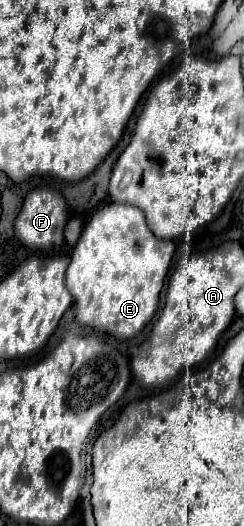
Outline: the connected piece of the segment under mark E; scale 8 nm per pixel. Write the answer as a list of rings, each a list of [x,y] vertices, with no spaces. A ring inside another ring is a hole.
[[[108,204],[92,214],[66,272],[80,326],[106,332],[118,340],[134,338],[156,314],[160,290],[174,254],[172,240],[158,240],[146,226],[144,212],[132,204]]]

